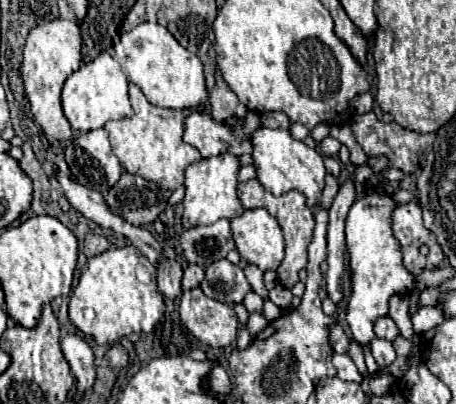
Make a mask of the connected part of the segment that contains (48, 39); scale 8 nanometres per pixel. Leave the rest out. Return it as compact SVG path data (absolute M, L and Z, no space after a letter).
M67 19L49 21L45 25L35 27L27 35L27 43L23 49L23 65L21 65L21 77L25 83L25 95L31 103L31 113L35 121L43 127L43 133L47 139L55 141L67 141L73 137L71 125L61 109L61 89L67 77L79 69L81 65L81 31L77 23Z

